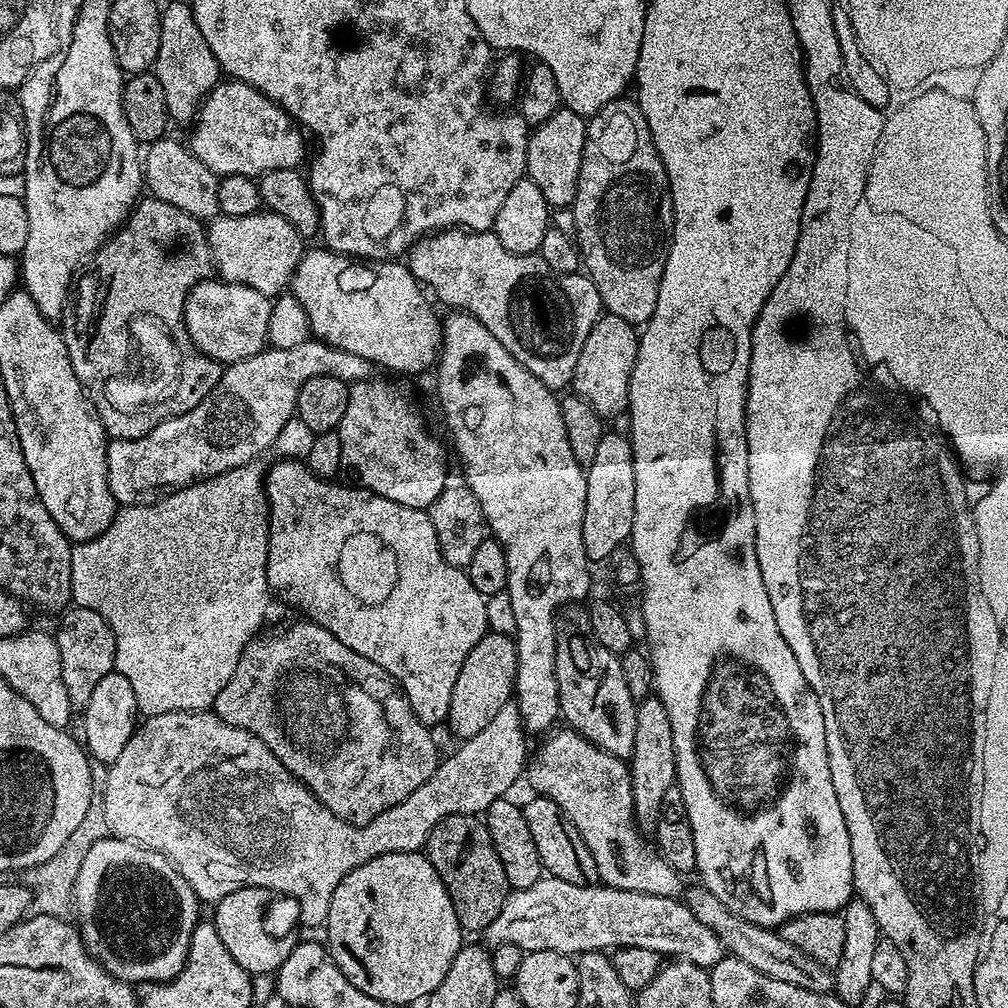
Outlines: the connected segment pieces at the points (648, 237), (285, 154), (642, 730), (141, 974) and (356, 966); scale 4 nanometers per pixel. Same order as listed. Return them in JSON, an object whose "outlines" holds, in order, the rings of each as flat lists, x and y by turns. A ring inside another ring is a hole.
{"outlines":[[[631,99,602,106,587,126,576,201,571,206,582,268,594,282,607,315,643,326,658,306,658,286,672,235,668,175,640,105]],[[229,79,217,84,205,96,190,131,193,154,217,177,259,178,270,170,299,169,306,160,306,136,292,119,292,115,266,98,266,94,241,80]],[[655,694,636,705,636,730,634,750,630,757,630,771,634,794,632,814,636,818,637,829,648,834,655,829,656,821,660,818,660,807,662,798,666,798,666,790,673,788,676,782,674,730,670,730,670,714,666,714,666,706]],[[111,834,86,850,78,866,70,904,81,916,78,931,84,948,110,975,133,986,173,980,188,961,192,935,202,919,201,901,197,900,190,882,182,878,168,856,153,848,145,848,135,840,121,840]],[[423,851,382,854,350,870,350,874,338,882,334,898,330,898,327,928,326,947,338,970,342,970,362,994,370,994,370,998,378,998,390,1006,412,1004,427,998,438,982,446,978,450,962,454,962,462,947,462,929,458,914,454,914,450,894]]]}

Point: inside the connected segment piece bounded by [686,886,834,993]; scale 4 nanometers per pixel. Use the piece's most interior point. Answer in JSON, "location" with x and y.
{"location":[764,948]}

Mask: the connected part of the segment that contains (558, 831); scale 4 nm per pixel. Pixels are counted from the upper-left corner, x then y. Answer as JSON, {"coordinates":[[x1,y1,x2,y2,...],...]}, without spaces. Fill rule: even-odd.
{"coordinates":[[539,794,531,797,529,804,523,805,526,823,530,825,530,834,534,837,534,846,538,846,538,858,542,858,542,866,549,876,562,878,562,882,574,882,574,886,590,886,600,883,598,866,594,862,594,854,590,854,590,846,582,842,582,834,578,834,578,826,570,822,570,818,548,796]]}

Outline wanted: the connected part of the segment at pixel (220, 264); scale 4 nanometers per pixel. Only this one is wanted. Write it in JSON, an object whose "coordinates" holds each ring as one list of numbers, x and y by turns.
{"coordinates":[[267,210,245,216,221,214,207,225,206,235,208,251,212,254,212,262,219,279,229,284,250,286,250,290,258,290,258,294,269,298,281,295,291,285,292,275,296,272,296,267,300,265,300,260,306,251,305,237,300,236,298,230,294,230,294,226,286,222,286,218]]}

